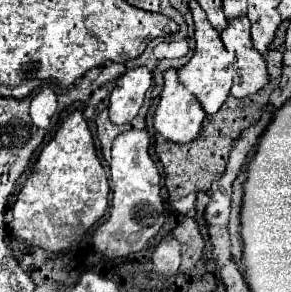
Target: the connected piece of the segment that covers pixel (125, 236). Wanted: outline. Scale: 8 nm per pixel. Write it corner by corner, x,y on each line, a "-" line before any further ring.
126,130
116,136
112,144
110,180
112,204
110,216
92,236
92,244
106,256
128,256
142,250
150,238
158,234
164,224
164,204
160,198
160,172
148,154
150,136
146,130

